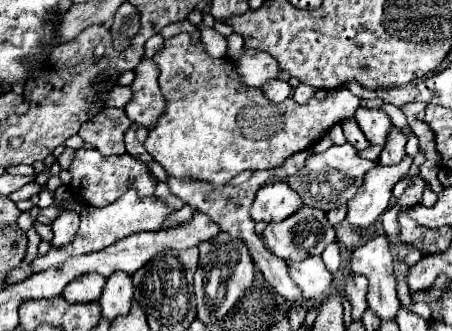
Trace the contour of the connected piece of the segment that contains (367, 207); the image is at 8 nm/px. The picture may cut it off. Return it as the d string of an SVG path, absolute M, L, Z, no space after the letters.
M404 156L404 160L400 164L394 164L392 168L376 164L376 168L372 168L368 176L364 176L364 184L358 188L356 196L348 202L346 220L360 228L370 226L382 212L388 210L392 188L402 176L408 174L410 166L412 166L410 156Z

